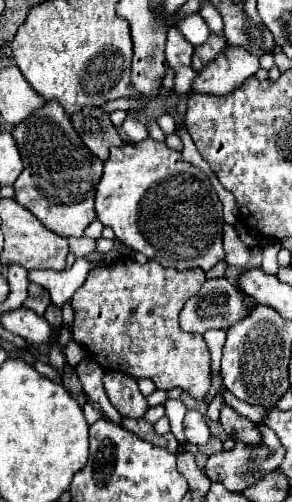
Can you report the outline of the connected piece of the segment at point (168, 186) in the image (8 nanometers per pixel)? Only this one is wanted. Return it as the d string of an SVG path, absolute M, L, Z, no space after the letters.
M143 139L139 143L123 143L121 147L111 147L111 155L105 161L103 177L97 185L95 211L103 225L113 227L115 237L121 243L125 243L133 251L147 255L149 259L159 261L163 267L173 267L177 271L201 267L203 271L209 271L213 265L225 259L225 221L217 191L201 169L183 161L181 153L169 149L165 143Z

